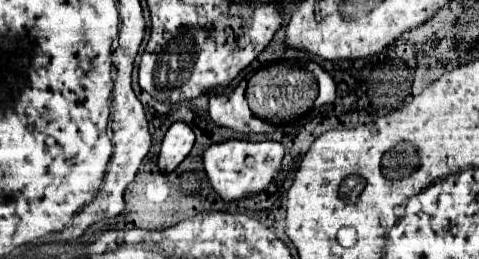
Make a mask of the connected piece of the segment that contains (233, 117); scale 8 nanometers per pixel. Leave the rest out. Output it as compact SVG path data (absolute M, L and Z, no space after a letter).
M247 79L241 81L231 94L211 96L209 100L209 116L217 126L229 128L239 134L271 134L275 124L263 122L251 114L251 108L245 100Z

